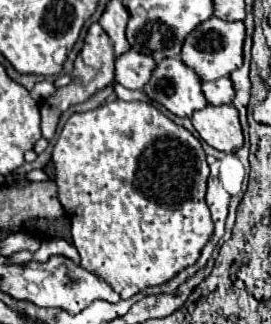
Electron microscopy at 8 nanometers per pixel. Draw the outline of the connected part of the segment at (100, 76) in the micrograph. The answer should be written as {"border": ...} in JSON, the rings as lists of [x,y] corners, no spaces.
{"border":[[[94,23],[90,29],[88,29],[88,35],[86,35],[86,41],[84,41],[84,47],[80,51],[80,55],[76,57],[76,63],[74,63],[74,71],[72,71],[72,81],[66,85],[66,87],[60,87],[56,89],[56,93],[52,97],[46,99],[46,103],[40,105],[40,115],[42,115],[42,135],[46,139],[52,139],[54,133],[56,133],[56,127],[58,127],[58,121],[60,121],[60,115],[64,111],[68,111],[72,105],[76,103],[84,103],[86,99],[90,99],[96,91],[108,87],[114,83],[114,47],[112,47],[112,41],[108,39],[106,31]]]}

